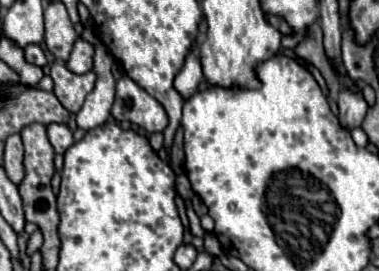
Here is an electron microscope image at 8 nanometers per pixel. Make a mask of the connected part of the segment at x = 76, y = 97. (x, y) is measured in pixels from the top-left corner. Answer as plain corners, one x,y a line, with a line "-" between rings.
55,61
51,67
51,79
55,81
53,93
57,95
57,99
71,113
77,113
83,107
87,93
93,89
97,75
95,75
95,71
87,71
83,75
77,75
77,73
69,71
63,61
59,61
59,63

